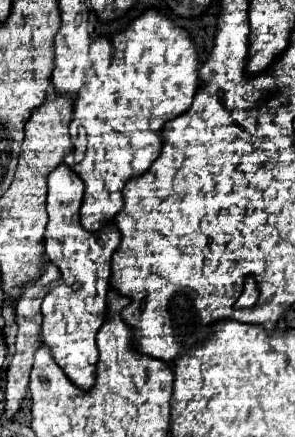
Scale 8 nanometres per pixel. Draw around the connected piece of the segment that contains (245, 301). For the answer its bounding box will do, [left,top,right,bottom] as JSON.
[234,277,258,309]

